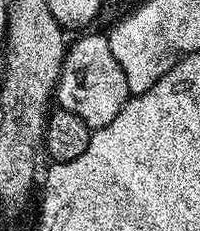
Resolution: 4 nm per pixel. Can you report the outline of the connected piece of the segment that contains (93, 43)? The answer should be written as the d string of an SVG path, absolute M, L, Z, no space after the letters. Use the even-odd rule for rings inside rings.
M83 36L76 44L68 47L63 58L63 69L59 82L55 85L54 99L58 107L69 110L69 114L77 114L90 128L103 128L122 110L129 99L125 74L113 58L110 39L103 36Z

